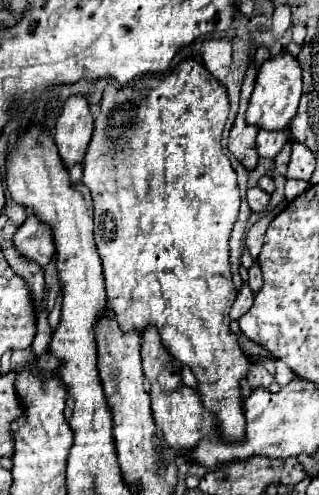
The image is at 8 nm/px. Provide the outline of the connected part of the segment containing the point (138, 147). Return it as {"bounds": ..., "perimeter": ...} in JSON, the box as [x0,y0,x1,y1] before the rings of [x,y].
{"bounds":[82,60,252,442],"perimeter":[[[184,60],[180,62],[172,72],[160,76],[160,78],[140,78],[130,82],[128,86],[108,86],[104,90],[102,102],[100,102],[100,114],[96,116],[94,122],[94,134],[86,150],[84,158],[84,176],[82,184],[92,192],[94,200],[94,240],[102,258],[102,268],[104,268],[104,278],[106,278],[106,292],[108,292],[108,308],[116,316],[120,328],[124,332],[136,330],[144,334],[146,328],[154,326],[162,338],[164,348],[174,360],[180,360],[182,366],[188,366],[196,380],[198,380],[198,396],[202,398],[202,406],[206,406],[212,416],[216,418],[218,432],[222,440],[226,442],[242,442],[244,432],[246,432],[246,418],[240,402],[240,382],[248,378],[248,370],[252,366],[250,358],[240,350],[238,340],[234,332],[230,330],[230,318],[228,312],[238,296],[238,290],[232,284],[232,274],[230,274],[230,260],[228,260],[228,238],[232,232],[232,226],[238,218],[238,208],[240,208],[240,194],[236,186],[236,172],[232,170],[230,160],[222,152],[220,140],[224,132],[224,124],[228,118],[228,96],[226,88],[196,60]]]}

